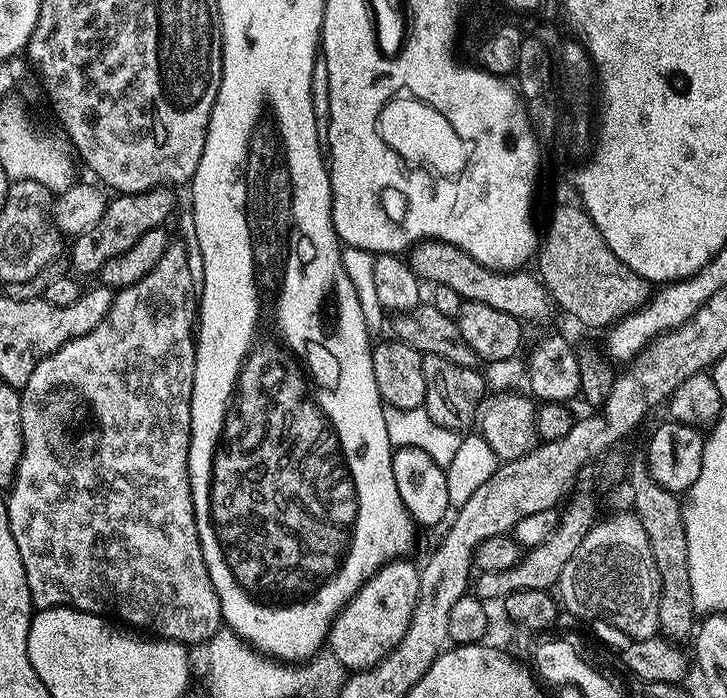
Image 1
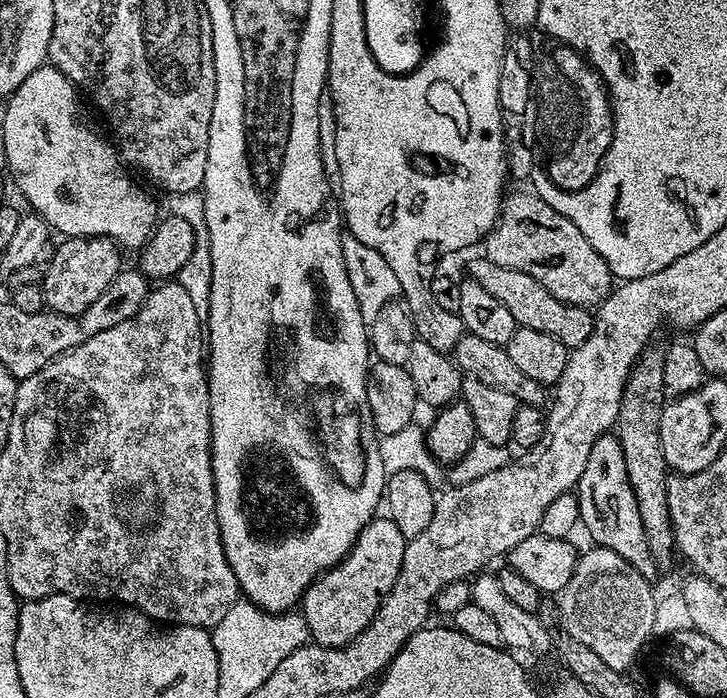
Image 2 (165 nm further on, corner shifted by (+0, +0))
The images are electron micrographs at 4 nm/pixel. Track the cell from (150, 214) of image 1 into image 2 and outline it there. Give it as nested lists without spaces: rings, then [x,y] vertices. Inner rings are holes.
[[[69,236],[59,241],[44,270],[42,287],[45,305],[63,316],[77,316],[102,295],[122,270],[122,249],[108,236]]]

